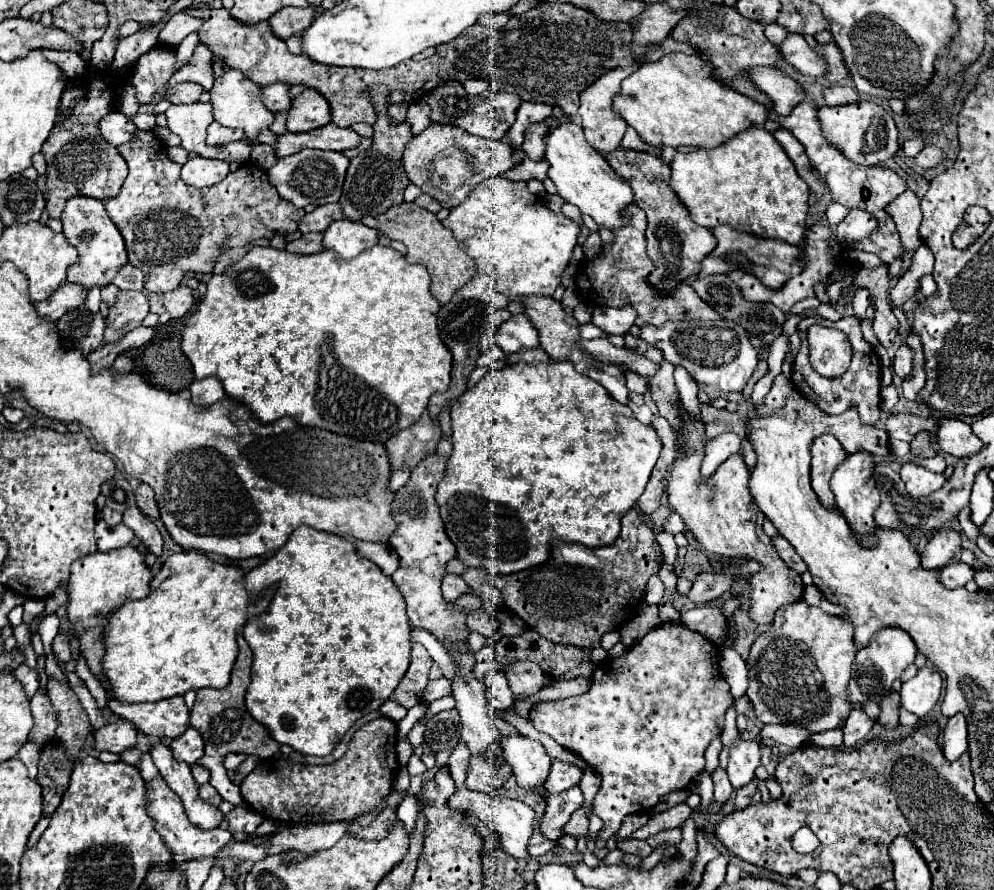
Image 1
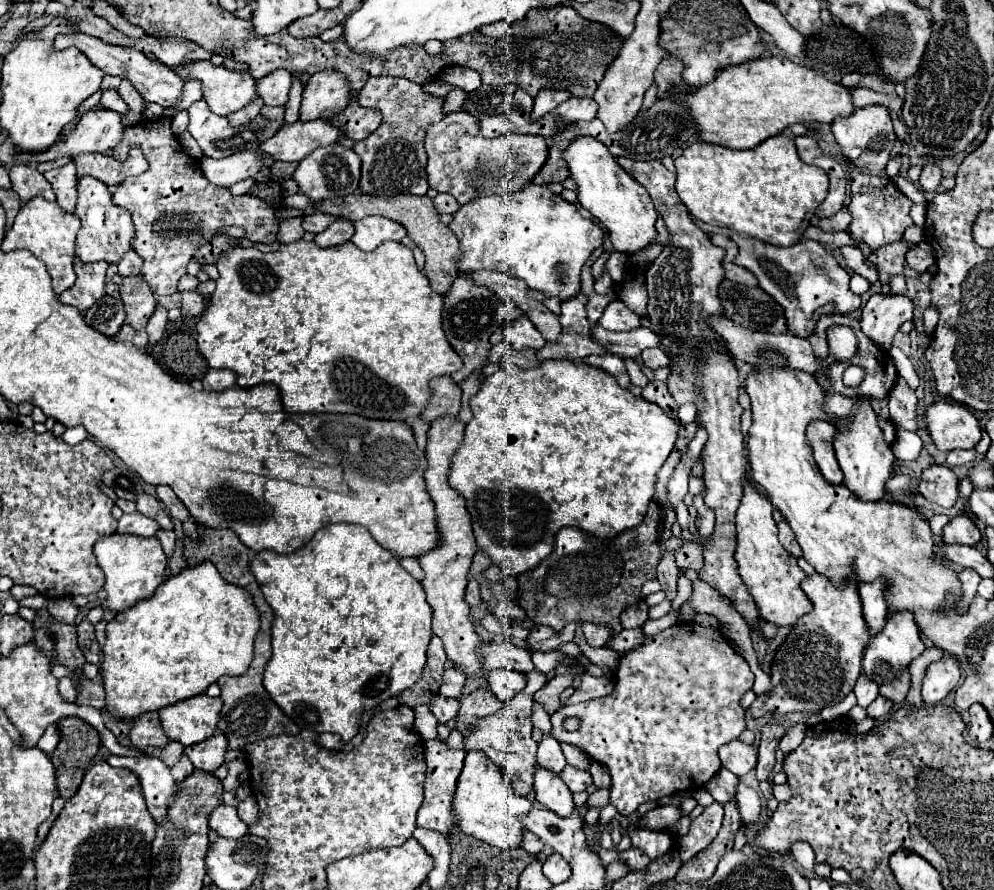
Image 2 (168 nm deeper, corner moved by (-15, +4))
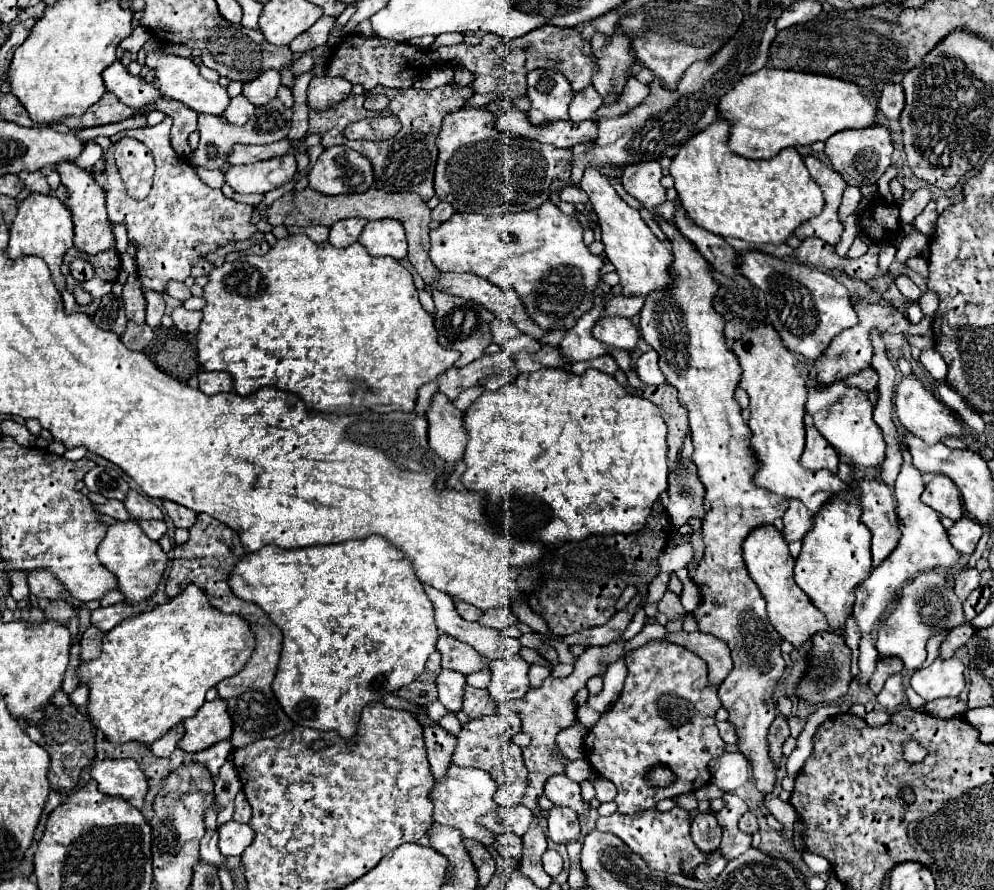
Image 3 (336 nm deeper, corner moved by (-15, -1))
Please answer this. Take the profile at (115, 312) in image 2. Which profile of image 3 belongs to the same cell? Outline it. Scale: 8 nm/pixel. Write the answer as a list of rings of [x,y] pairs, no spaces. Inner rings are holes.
[[[104,295],[104,299],[100,301],[100,307],[98,311],[94,313],[92,321],[100,327],[100,329],[106,329],[106,331],[112,331],[116,335],[124,335],[126,331],[126,315],[124,315],[124,301],[122,297],[116,297],[116,295]]]

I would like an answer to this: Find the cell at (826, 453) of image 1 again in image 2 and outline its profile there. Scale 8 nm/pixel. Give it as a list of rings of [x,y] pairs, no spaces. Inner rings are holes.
[[[812,422],[808,424],[808,430],[806,430],[806,440],[812,448],[812,454],[814,454],[814,460],[820,468],[820,472],[824,474],[824,478],[832,484],[840,484],[844,478],[842,478],[842,470],[836,462],[836,456],[834,456],[834,446],[832,446],[832,438],[836,436],[836,428],[830,424],[830,422]]]

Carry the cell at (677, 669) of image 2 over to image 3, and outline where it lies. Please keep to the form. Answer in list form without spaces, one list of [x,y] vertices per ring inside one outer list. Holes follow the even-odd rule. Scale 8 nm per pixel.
[[[654,639],[654,641],[648,641],[646,645],[642,645],[642,647],[634,649],[634,651],[630,651],[630,653],[626,655],[624,663],[626,663],[626,667],[628,667],[628,677],[626,677],[626,683],[624,683],[624,691],[622,691],[620,699],[618,699],[608,711],[604,711],[604,713],[600,715],[598,723],[594,723],[594,725],[590,727],[590,731],[588,731],[588,735],[586,735],[586,741],[584,741],[584,753],[586,753],[588,761],[590,761],[590,765],[592,765],[602,777],[610,779],[610,781],[616,785],[616,789],[618,789],[618,795],[616,795],[618,813],[638,813],[638,811],[644,811],[644,809],[652,809],[652,807],[654,807],[658,801],[662,801],[662,799],[678,797],[678,795],[682,795],[682,793],[694,793],[694,791],[698,791],[700,787],[708,785],[708,783],[710,783],[708,763],[710,763],[714,757],[718,757],[718,755],[724,753],[724,745],[726,745],[726,743],[722,741],[722,737],[718,735],[718,729],[716,729],[716,711],[718,711],[720,705],[722,705],[722,703],[720,703],[720,697],[718,697],[718,685],[710,685],[710,683],[708,683],[708,665],[706,665],[706,661],[704,661],[702,657],[698,657],[694,651],[690,651],[690,649],[682,647],[682,645],[676,645],[676,643],[670,643],[670,641],[664,641],[664,639]],[[658,765],[668,767],[668,769],[674,773],[674,777],[676,777],[668,787],[652,787],[650,781],[646,779],[646,775],[648,775],[654,767],[658,767]]]

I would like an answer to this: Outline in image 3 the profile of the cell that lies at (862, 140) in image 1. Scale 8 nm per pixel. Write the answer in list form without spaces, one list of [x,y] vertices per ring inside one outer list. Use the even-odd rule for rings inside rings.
[[[872,125],[866,129],[848,129],[848,131],[838,131],[836,135],[832,135],[826,141],[826,155],[832,161],[832,167],[844,177],[844,181],[848,185],[868,185],[868,183],[876,183],[882,173],[888,169],[888,165],[892,163],[892,141],[890,141],[890,131],[882,125]]]

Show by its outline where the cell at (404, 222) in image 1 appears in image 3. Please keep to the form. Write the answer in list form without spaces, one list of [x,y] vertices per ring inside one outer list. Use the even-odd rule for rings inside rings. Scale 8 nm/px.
[[[306,187],[300,193],[288,191],[284,193],[278,201],[274,201],[270,205],[268,211],[268,223],[270,225],[298,225],[298,227],[310,227],[310,225],[324,225],[324,227],[332,227],[336,221],[342,219],[350,219],[350,217],[364,217],[364,219],[396,219],[402,221],[406,235],[408,235],[408,259],[412,261],[414,269],[420,273],[420,277],[424,279],[426,285],[434,285],[436,279],[440,279],[440,269],[430,261],[428,251],[430,251],[430,241],[428,241],[428,221],[432,209],[418,197],[412,193],[386,193],[380,189],[368,189],[366,193],[350,193],[350,195],[336,195],[336,197],[324,197],[316,191],[312,191],[310,187]]]

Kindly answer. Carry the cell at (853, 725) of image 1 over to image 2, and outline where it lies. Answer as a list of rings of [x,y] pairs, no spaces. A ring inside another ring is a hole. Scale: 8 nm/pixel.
[[[878,696],[878,698],[866,708],[866,712],[868,712],[874,720],[878,720],[878,718],[886,716],[886,714],[890,712],[890,708],[892,708],[892,700],[888,700],[888,698],[884,698],[884,696]]]

